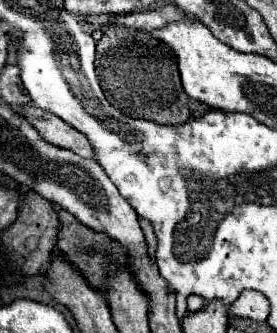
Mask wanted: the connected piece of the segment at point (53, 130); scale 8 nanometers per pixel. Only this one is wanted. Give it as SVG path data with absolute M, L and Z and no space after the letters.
M36 106L18 108L18 112L22 116L26 116L28 122L32 126L36 126L40 136L44 136L44 140L48 140L50 144L56 144L60 148L70 148L72 152L76 152L82 158L94 158L94 148L86 140L86 136L82 132L78 132L76 128L68 126L58 116L54 116L50 112L44 112L44 110L36 108Z

